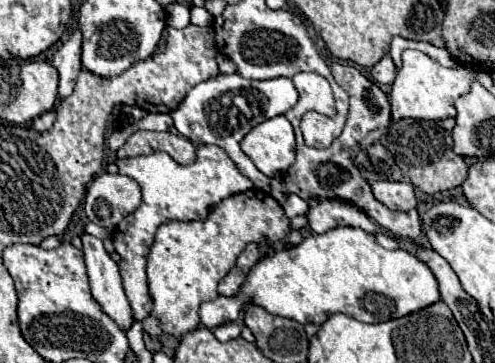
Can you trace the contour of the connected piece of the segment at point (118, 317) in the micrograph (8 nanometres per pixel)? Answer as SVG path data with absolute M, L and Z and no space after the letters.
M82 233L80 239L94 299L100 303L104 313L108 313L122 329L128 329L134 317L122 287L118 265L106 253L102 239L88 233Z

